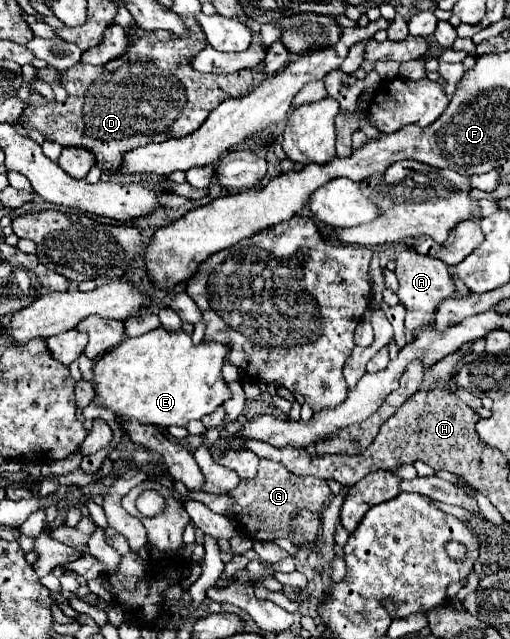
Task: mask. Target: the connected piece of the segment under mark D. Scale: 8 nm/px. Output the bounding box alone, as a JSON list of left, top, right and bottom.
[19,16,253,172]

